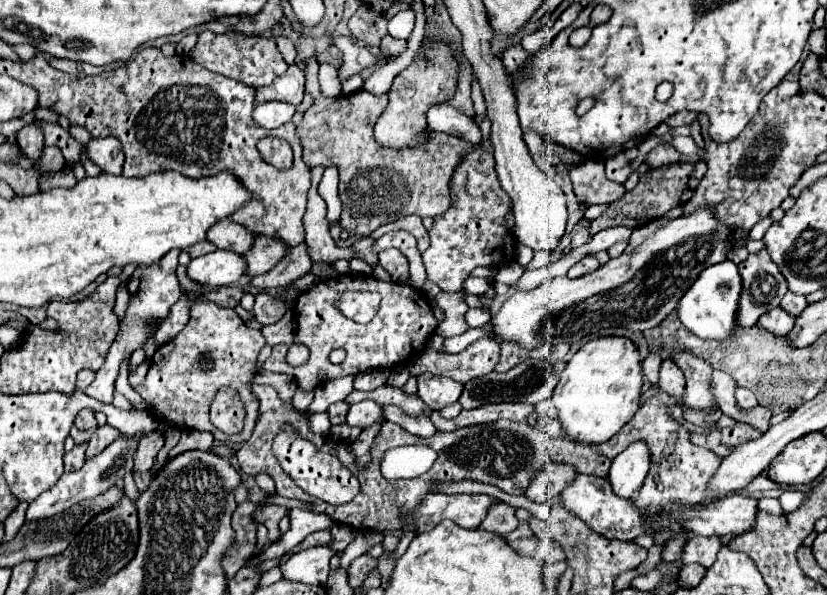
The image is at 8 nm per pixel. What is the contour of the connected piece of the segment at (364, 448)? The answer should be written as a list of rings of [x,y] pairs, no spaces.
[[[380,422],[374,424],[374,426],[364,428],[362,434],[360,434],[360,438],[352,442],[352,450],[354,450],[360,466],[366,466],[368,460],[370,460],[370,446],[372,446],[372,440],[378,434],[378,430],[380,430]]]

